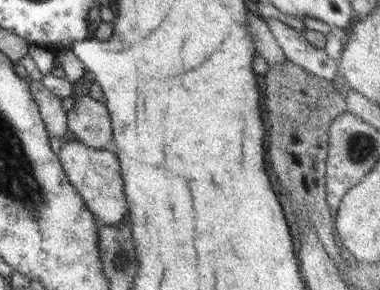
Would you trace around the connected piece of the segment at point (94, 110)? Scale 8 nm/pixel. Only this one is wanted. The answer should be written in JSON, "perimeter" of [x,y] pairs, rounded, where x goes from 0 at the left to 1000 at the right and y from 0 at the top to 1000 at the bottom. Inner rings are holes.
{"perimeter":[[[237,331],[197,334],[189,383],[176,386],[176,438],[203,486],[247,514],[295,510],[295,417],[276,359]]]}

